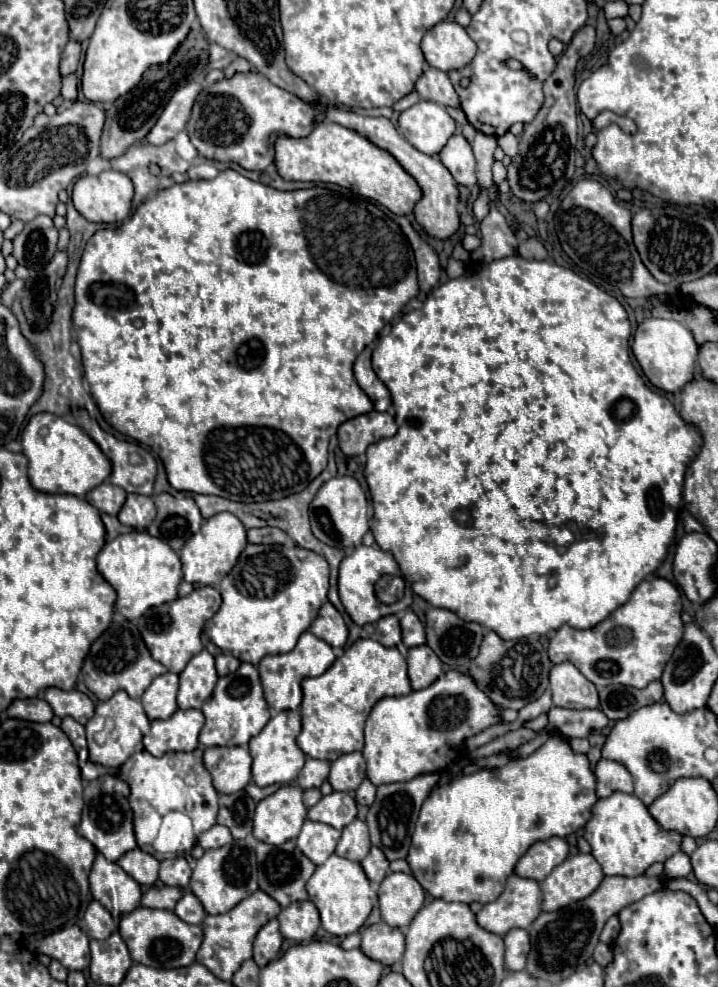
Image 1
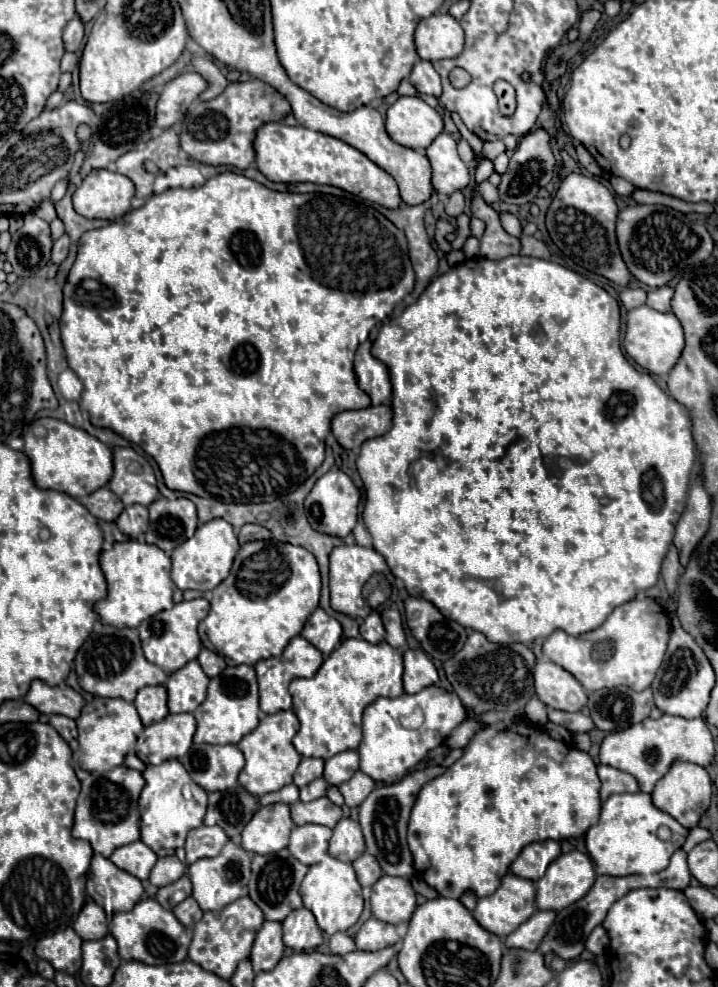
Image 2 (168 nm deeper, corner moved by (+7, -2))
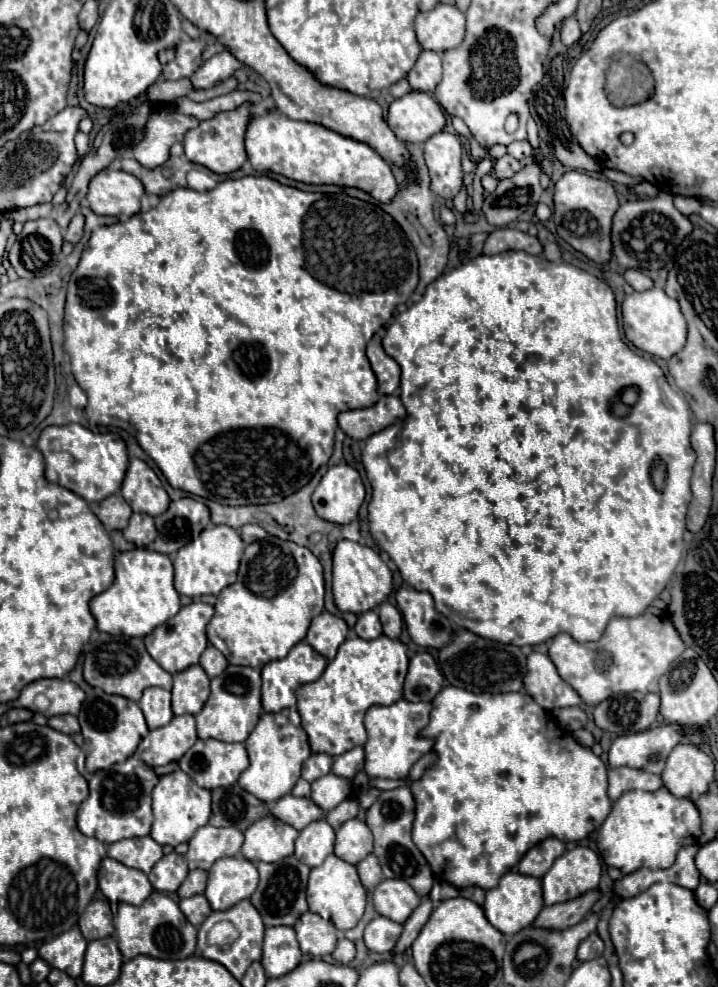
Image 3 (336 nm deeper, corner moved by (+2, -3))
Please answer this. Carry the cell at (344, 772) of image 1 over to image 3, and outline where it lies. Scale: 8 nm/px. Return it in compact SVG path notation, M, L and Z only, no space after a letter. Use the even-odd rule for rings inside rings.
M354 746L352 750L336 756L332 764L332 772L344 778L354 778L362 768L364 768L364 748L362 746Z

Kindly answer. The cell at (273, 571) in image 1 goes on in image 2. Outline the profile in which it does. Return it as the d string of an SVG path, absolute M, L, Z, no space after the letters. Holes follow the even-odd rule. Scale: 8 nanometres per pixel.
M277 539L243 543L235 555L231 573L211 593L211 609L205 617L207 637L227 665L255 665L259 659L281 655L289 639L301 633L311 611L319 605L321 576L317 559L303 547L281 543Z

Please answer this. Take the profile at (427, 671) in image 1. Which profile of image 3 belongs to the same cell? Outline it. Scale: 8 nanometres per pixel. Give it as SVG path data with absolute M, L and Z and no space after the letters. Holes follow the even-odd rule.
M418 652L408 666L404 682L404 700L430 702L444 686L444 676L428 652Z

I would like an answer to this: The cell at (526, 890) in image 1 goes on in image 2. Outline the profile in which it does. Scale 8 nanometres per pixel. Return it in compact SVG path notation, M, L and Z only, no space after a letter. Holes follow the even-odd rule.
M507 873L493 895L477 901L473 917L483 929L505 937L515 931L523 921L527 921L533 911L535 883Z

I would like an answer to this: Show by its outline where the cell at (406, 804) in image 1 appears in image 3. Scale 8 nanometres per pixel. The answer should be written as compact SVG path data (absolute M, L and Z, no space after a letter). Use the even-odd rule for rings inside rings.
M408 786L380 792L378 800L366 812L366 824L374 834L374 854L380 858L380 866L386 878L396 878L408 882L420 896L426 896L434 884L434 872L422 852L412 842L412 822L414 822L414 800Z

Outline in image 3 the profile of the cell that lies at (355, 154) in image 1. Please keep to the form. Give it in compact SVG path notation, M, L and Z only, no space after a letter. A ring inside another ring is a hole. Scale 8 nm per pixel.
M278 110L264 116L252 114L244 138L248 162L256 172L274 172L304 184L336 184L352 186L372 194L380 202L396 196L396 180L390 164L368 144L342 136L330 128L312 122L292 120Z

